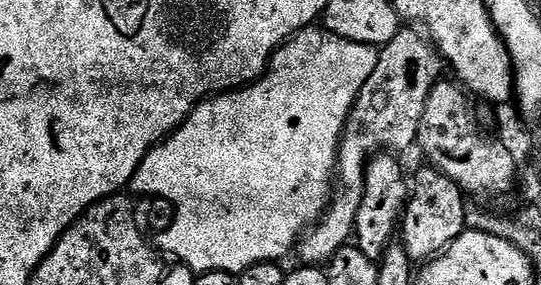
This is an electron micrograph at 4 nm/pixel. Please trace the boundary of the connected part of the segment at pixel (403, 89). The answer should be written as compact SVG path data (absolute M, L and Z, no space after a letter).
M413 26L402 27L395 38L378 51L375 71L357 95L341 135L341 149L337 151L337 170L329 206L320 220L295 245L295 256L301 259L298 261L302 265L328 265L329 259L350 243L355 218L359 214L359 202L363 202L365 167L370 158L386 150L401 154L404 148L412 149L416 145L423 106L427 106L431 90L442 79L441 68L441 53L433 41Z

